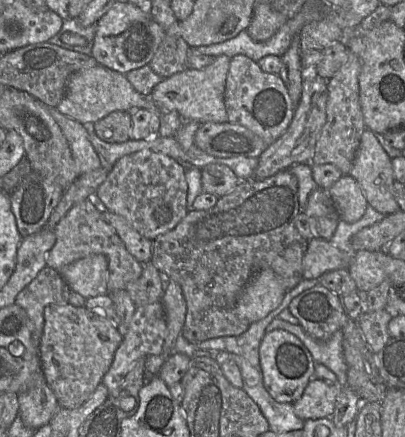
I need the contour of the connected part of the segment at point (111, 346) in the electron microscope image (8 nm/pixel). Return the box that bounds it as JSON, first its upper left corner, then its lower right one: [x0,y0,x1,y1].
[39,303,122,409]

